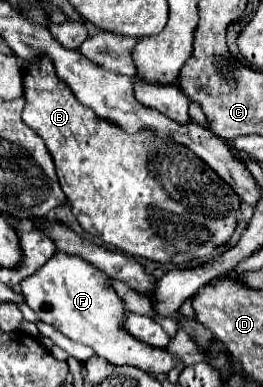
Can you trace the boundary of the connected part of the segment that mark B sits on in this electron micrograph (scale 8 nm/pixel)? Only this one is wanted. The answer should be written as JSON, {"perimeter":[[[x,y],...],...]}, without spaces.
{"perimeter":[[[48,57],[28,65],[24,99],[22,121],[46,141],[60,187],[84,231],[100,237],[104,243],[116,245],[128,255],[172,265],[202,261],[212,249],[230,241],[238,225],[240,199],[236,191],[226,181],[218,179],[218,175],[214,175],[214,171],[210,171],[210,167],[206,167],[206,163],[202,163],[192,151],[186,151],[186,147],[170,143],[168,139],[158,139],[152,131],[126,135],[120,127],[98,119],[98,115],[82,105],[70,87],[56,77]]]}

